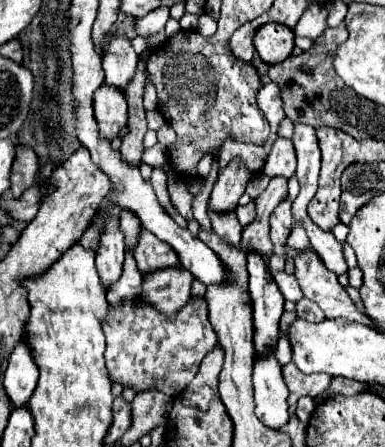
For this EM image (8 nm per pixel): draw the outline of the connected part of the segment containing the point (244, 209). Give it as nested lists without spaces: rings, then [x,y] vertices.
[[[250,201],[248,205],[238,207],[238,209],[236,209],[236,215],[238,215],[238,219],[242,221],[240,225],[248,225],[248,223],[252,221],[252,217],[256,217],[256,203]]]

